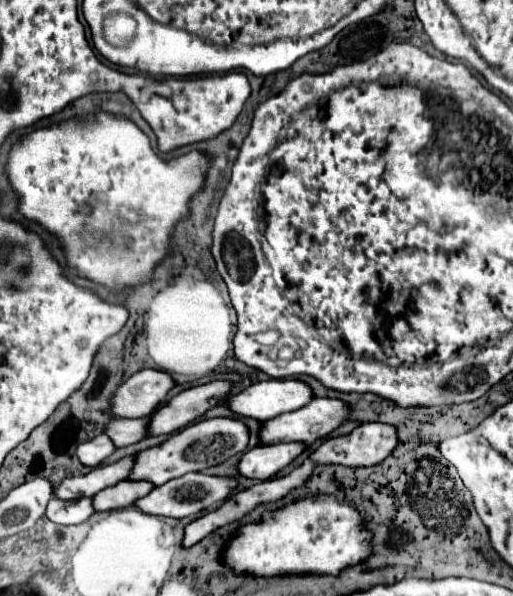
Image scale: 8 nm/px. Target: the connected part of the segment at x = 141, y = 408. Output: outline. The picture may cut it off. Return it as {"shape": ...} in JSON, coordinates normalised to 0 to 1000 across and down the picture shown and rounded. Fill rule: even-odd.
{"shape":[[[271,621],[216,668],[216,691],[228,701],[275,701],[294,695],[341,648],[341,638],[314,621]]]}

